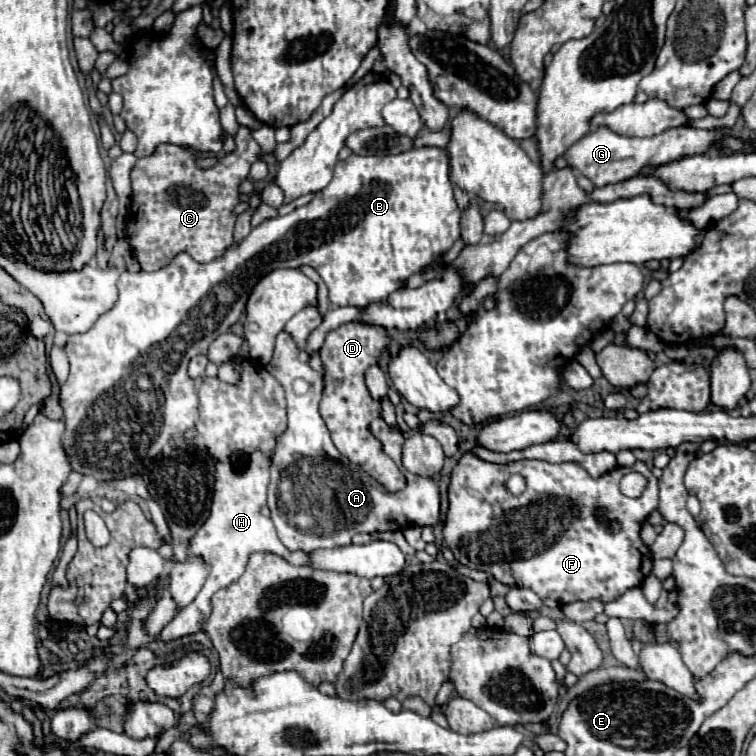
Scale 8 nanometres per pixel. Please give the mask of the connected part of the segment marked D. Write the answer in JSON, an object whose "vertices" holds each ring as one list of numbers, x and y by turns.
{"vertices":[[348,322,340,328,328,332,324,346,320,348,320,358,324,362,324,396,320,402,320,414,332,434,334,446,354,464,362,466,374,480,378,480,386,490,396,492,406,486,404,474,398,466,382,452,382,444,372,436,370,422,380,416,380,402,370,398,364,372,368,366,378,362,378,356,388,346,388,332,380,326,370,326,362,322]]}

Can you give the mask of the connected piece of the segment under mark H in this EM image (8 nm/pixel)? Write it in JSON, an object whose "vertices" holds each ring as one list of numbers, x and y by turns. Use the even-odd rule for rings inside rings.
{"vertices":[[254,450,248,454,242,462,218,462,216,464,216,482,214,482,214,498,208,520,200,526,196,536,190,540,188,554,202,558,210,566,210,574,198,592,196,600,186,606,172,622,168,622,162,632,158,634,158,640,170,642,178,640,188,634,196,634,204,630,204,622,210,616,210,598,220,588,226,588,234,580,238,580,244,574,246,562,250,554,254,552,270,552,286,558,290,564,304,566,310,564,308,554,304,552,290,552,286,546,278,540,276,528,268,516,262,516,262,506,266,504,266,488,270,480,270,458,266,458,260,450]]}

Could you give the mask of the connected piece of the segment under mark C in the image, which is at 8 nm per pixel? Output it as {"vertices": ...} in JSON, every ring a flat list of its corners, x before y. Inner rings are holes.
{"vertices":[[238,126,234,136,236,148,222,156,216,166,212,168,198,168,194,154,176,144,160,144,154,154,144,156,132,168,132,204,130,204,130,218,126,220,126,236,132,246,132,256,140,262,140,268,146,272,154,272,166,266,176,254,186,252,196,262,212,262,220,258,232,246,232,232,236,214,234,208,240,204,240,182,248,178,250,166,260,158,260,146,254,140,252,132,246,126]]}

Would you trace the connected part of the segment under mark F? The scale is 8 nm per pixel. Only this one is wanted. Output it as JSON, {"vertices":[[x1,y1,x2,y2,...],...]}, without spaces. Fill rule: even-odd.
{"vertices":[[466,452,452,470,448,486,448,512,442,528,444,544,452,550,454,558,472,568,482,570,508,586,524,586,534,590,540,598,552,598,556,602,574,602,600,598,610,602,624,594,630,588,642,584,650,574,652,554,646,544,640,540,640,524,646,516,658,508,658,478,646,468,644,462,636,462,634,468,620,468,602,474,594,480,582,466,576,462,550,464,542,460,520,460,512,464,490,464,484,462,472,452],[626,472,640,472,648,478,648,486,640,498,628,498,620,492,618,482],[510,474,522,474,526,478,526,490,520,496,514,496,506,490,506,480],[604,506,612,520,622,524,618,534,608,534,604,526,596,520,594,510]]}

